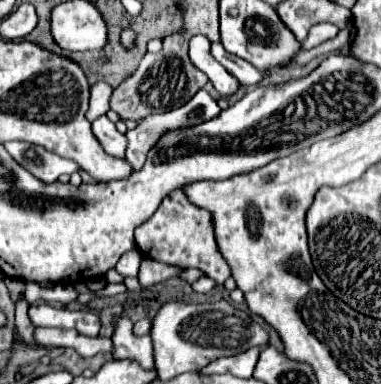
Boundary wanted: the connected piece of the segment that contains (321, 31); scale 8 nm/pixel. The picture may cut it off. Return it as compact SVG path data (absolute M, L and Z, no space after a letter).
M319 23L319 25L313 25L311 31L309 31L309 35L307 35L307 39L303 41L303 49L317 47L317 45L321 45L323 41L333 39L337 33L339 33L339 29L337 29L335 25L331 25L331 23Z

